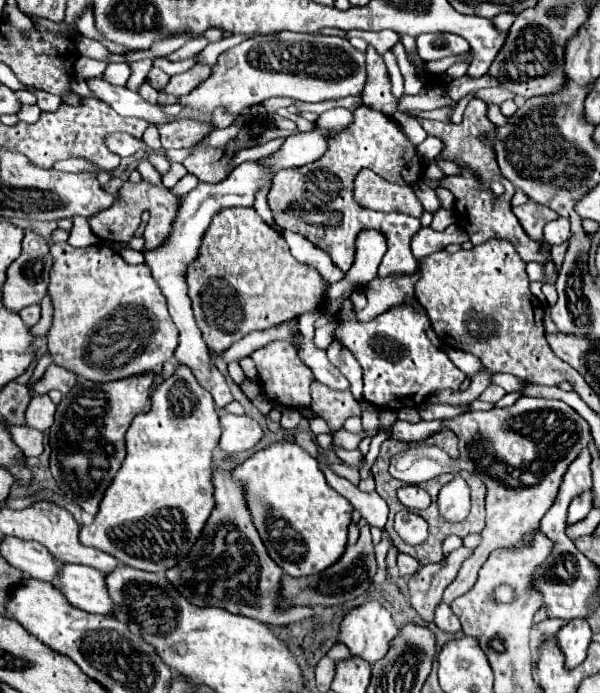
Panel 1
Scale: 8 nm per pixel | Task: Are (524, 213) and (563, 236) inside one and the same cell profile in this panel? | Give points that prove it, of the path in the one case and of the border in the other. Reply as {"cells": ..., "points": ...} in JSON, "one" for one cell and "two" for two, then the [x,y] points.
{"cells":"two","points":[[544,241],[544,227],[549,222],[559,219],[560,217]]}

